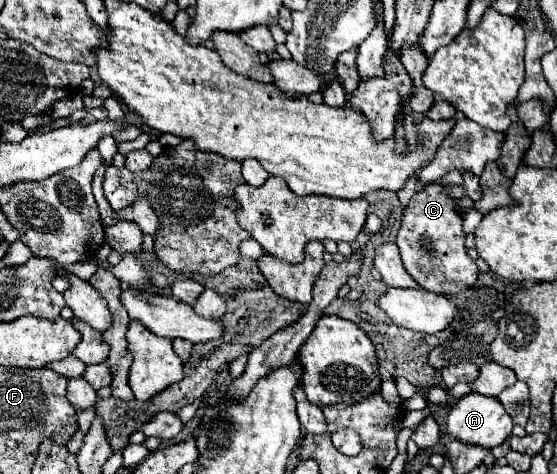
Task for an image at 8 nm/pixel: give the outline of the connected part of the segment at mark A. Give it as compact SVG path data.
M468 393L458 403L452 407L448 421L446 421L446 431L452 439L460 439L470 445L480 445L486 449L492 449L500 443L506 441L506 437L512 433L512 417L506 413L506 409L500 405L498 399L494 397L484 397L478 393Z

